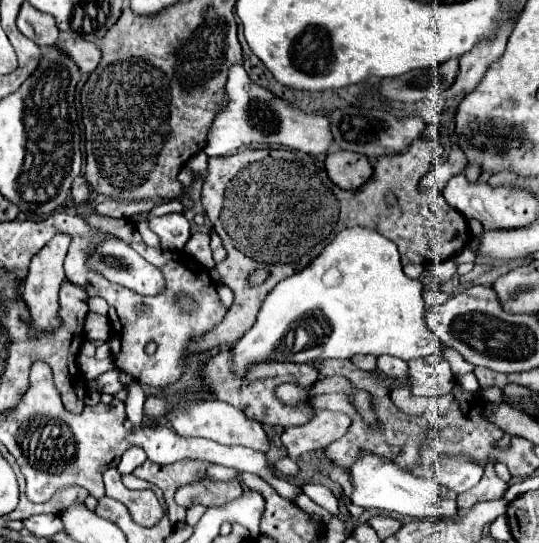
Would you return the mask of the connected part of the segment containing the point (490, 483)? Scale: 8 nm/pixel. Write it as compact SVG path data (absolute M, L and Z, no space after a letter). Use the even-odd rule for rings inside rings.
M488 459L486 467L484 467L484 477L480 479L480 483L476 487L472 487L470 491L456 497L458 509L470 509L474 503L504 497L508 485L494 473L494 463L496 463L496 459Z

